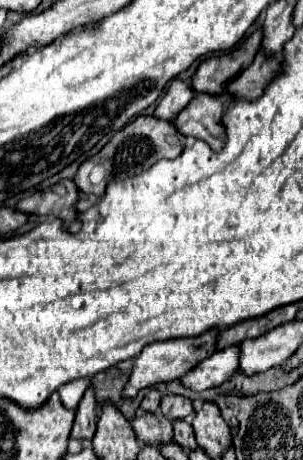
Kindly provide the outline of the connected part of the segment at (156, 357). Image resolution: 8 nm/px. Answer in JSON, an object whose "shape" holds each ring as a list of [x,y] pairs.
{"shape":[[[211,330],[205,332],[203,336],[197,338],[179,338],[179,340],[167,340],[167,342],[159,342],[159,344],[149,344],[147,348],[143,348],[143,352],[135,358],[133,364],[133,372],[123,388],[123,396],[125,398],[135,398],[139,394],[139,390],[143,388],[151,388],[157,386],[161,382],[171,382],[183,376],[183,372],[189,372],[191,368],[195,368],[199,362],[203,362],[207,356],[211,356],[215,352],[215,338],[217,338],[219,330]]]}

